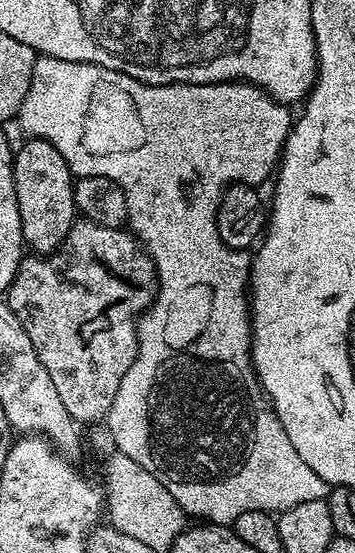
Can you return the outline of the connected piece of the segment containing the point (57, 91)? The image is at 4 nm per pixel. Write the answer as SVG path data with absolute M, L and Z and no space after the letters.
M39 55L34 61L28 94L16 117L17 123L22 123L23 130L27 132L25 134L27 137L51 143L63 155L75 177L112 178L112 182L119 184L128 198L130 215L128 228L154 263L157 288L150 307L140 317L138 353L120 382L120 390L116 390L116 398L112 402L104 424L105 427L110 427L110 436L114 439L113 447L119 452L128 454L132 462L140 462L140 466L144 466L144 470L148 470L148 474L152 474L152 478L156 478L156 482L160 482L160 486L164 486L164 490L168 490L168 494L176 498L176 502L187 517L211 524L233 525L234 519L245 512L279 514L299 505L300 502L326 500L332 489L331 485L314 473L312 466L308 466L308 462L304 462L304 458L300 458L300 454L296 454L296 446L288 442L288 434L282 423L278 421L278 415L274 413L266 393L262 390L262 384L254 372L254 363L250 360L248 285L252 256L246 250L230 249L221 241L220 234L217 233L217 206L227 187L236 183L258 186L269 172L271 175L272 166L279 163L282 145L286 143L286 136L290 133L292 123L290 111L287 105L278 103L261 88L245 82L145 84L108 66Z

